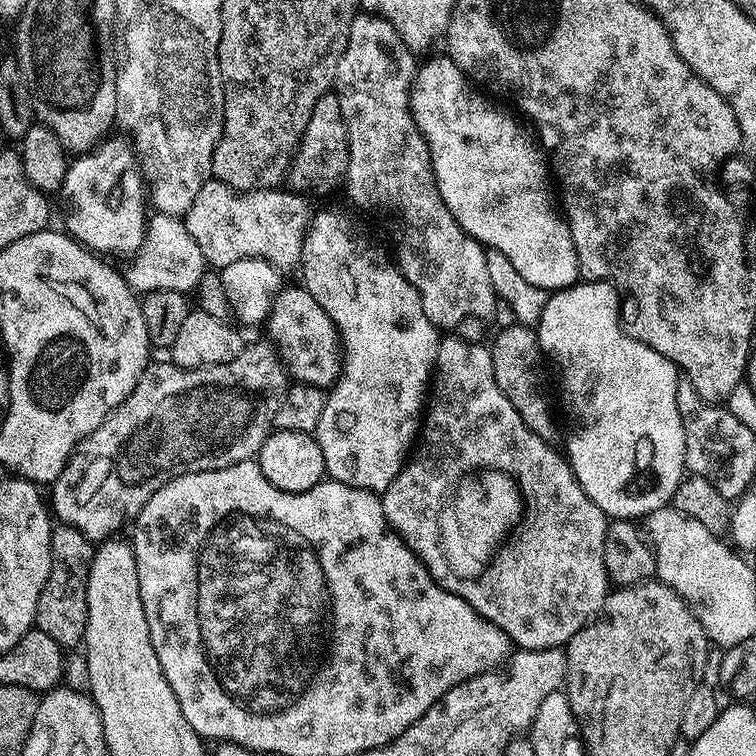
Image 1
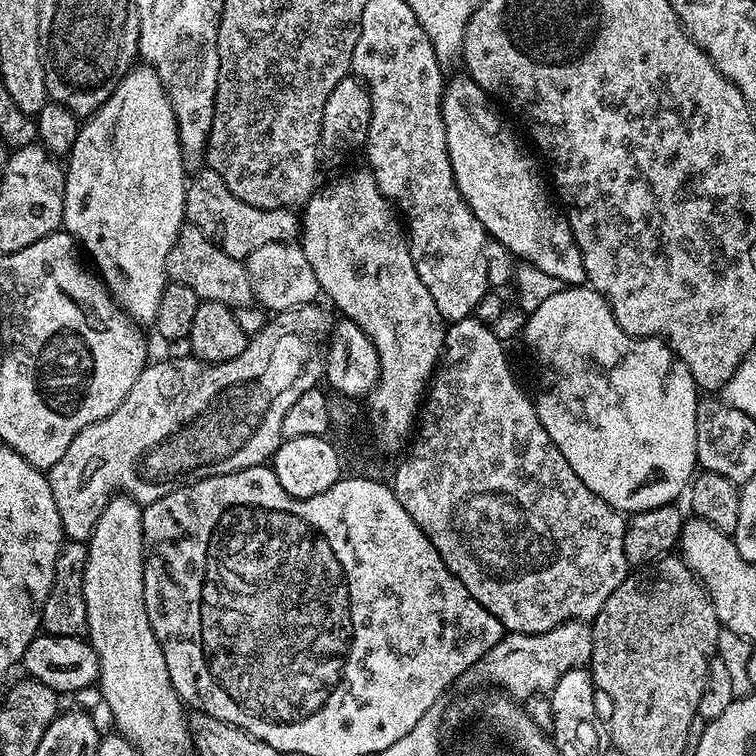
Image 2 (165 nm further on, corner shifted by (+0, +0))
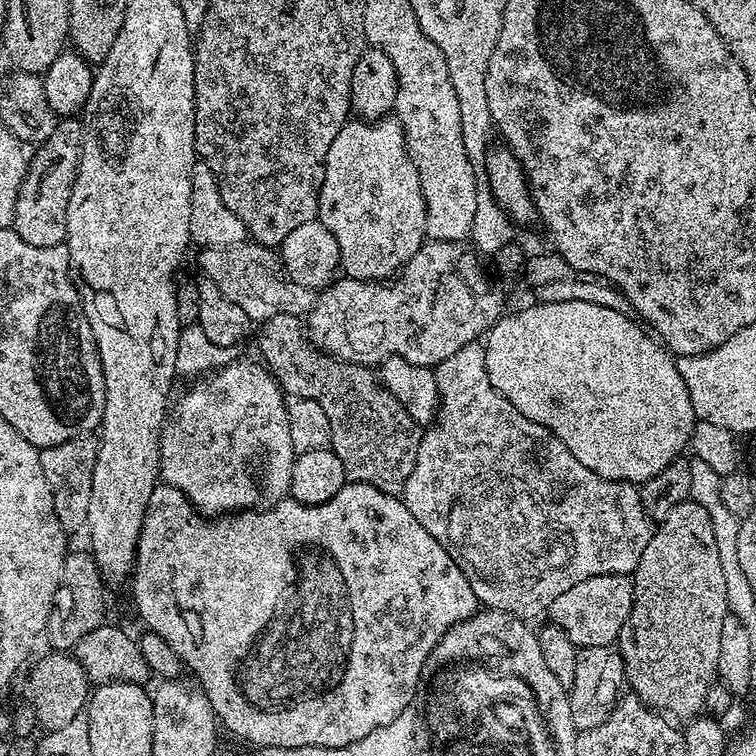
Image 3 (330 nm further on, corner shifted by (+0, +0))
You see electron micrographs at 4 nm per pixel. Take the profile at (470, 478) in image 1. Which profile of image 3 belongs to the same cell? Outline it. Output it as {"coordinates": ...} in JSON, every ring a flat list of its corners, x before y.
{"coordinates":[[479,343,467,344,458,350,458,354,450,354,441,364,435,365,438,394,440,395,440,409,436,412,434,423,423,433,421,444,418,446,417,464,409,481,406,482,402,493,404,505,418,518,418,522,441,544,454,558,454,562,466,574,472,584,477,601,485,609,493,612,505,612,516,616,525,622,532,622,535,616,544,616,554,602,554,598,566,594,570,586,578,586,578,582,586,582,586,578,595,576,628,576,635,572,638,562,642,558,642,550,646,550,646,542,650,542,654,531,653,521,644,511,644,504,640,501,640,488,634,484,627,484,624,480,607,480,594,470,586,470,570,450,554,433,546,430,538,422,526,418,506,397,499,392,488,377,484,349]]}

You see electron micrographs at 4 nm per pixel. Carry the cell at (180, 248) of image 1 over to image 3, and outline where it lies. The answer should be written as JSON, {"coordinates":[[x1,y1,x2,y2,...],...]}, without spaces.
{"coordinates":[[245,242,239,246,201,247,199,252,202,275,217,284,230,302,238,302,254,322,274,318,279,312,303,313,305,289,286,278,277,253,271,247]]}

